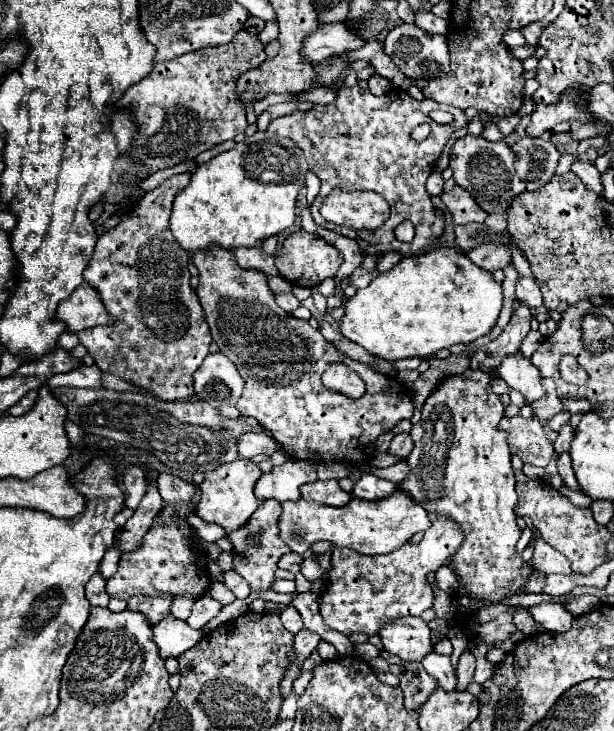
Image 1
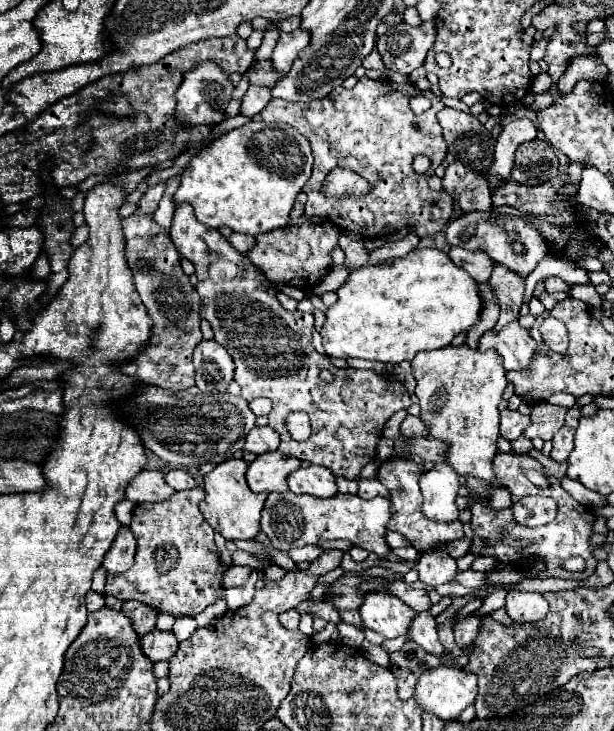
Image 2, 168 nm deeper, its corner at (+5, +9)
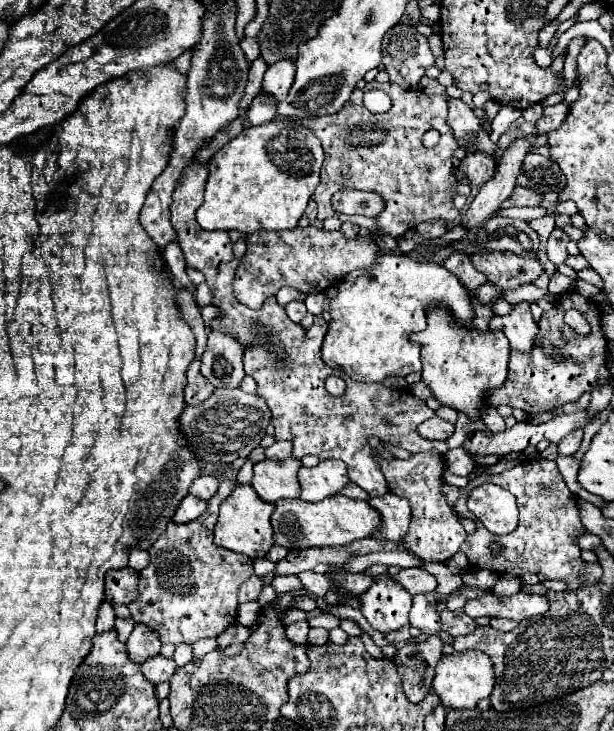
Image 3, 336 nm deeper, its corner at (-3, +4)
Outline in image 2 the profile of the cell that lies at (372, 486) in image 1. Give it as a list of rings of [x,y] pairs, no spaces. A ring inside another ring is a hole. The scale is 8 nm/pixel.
[[[370,477],[370,479],[360,479],[360,489],[358,489],[358,495],[362,499],[374,499],[378,495],[384,495],[388,497],[388,489],[376,479],[376,477]]]

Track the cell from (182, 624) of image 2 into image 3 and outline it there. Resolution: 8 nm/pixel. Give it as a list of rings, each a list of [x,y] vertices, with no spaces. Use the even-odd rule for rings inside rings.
[[[188,644],[176,646],[176,652],[174,652],[174,662],[176,662],[176,666],[180,668],[180,666],[184,666],[188,660],[192,660],[192,646],[188,646]]]

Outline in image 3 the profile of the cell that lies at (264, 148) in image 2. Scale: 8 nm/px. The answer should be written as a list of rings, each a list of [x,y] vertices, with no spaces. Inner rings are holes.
[[[274,118],[266,124],[244,130],[244,134],[232,138],[232,142],[228,142],[228,146],[222,146],[210,160],[210,176],[206,182],[204,202],[196,210],[196,220],[204,230],[238,230],[242,234],[296,228],[310,196],[320,184],[322,162],[324,150],[320,140],[312,136],[312,130],[296,120]]]

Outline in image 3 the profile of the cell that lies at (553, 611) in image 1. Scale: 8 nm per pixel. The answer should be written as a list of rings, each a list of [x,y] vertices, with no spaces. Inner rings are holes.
[[[488,590],[484,596],[478,596],[474,600],[468,600],[464,606],[464,612],[470,618],[510,618],[510,620],[524,620],[542,616],[548,612],[548,600],[546,596],[518,592],[512,596],[496,596],[492,590]]]

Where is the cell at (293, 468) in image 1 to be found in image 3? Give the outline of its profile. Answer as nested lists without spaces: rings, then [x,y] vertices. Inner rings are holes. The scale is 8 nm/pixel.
[[[262,460],[254,466],[252,488],[264,502],[276,502],[280,498],[298,498],[300,486],[296,472],[302,466],[300,460]]]

